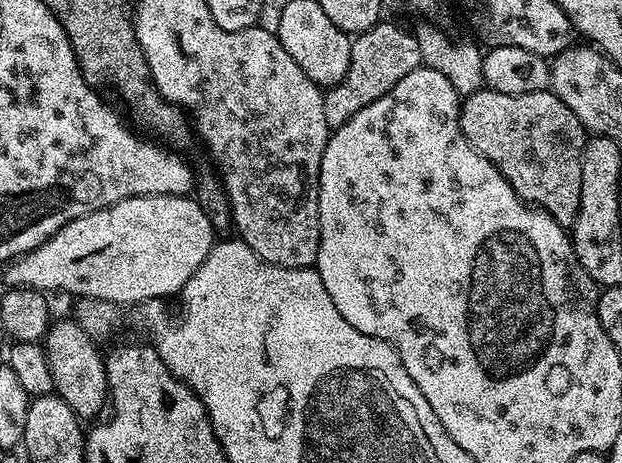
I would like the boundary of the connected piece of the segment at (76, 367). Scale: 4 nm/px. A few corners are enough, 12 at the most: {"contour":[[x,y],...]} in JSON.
{"contour":[[56,320],[45,348],[53,393],[91,423],[109,405],[96,338]]}

